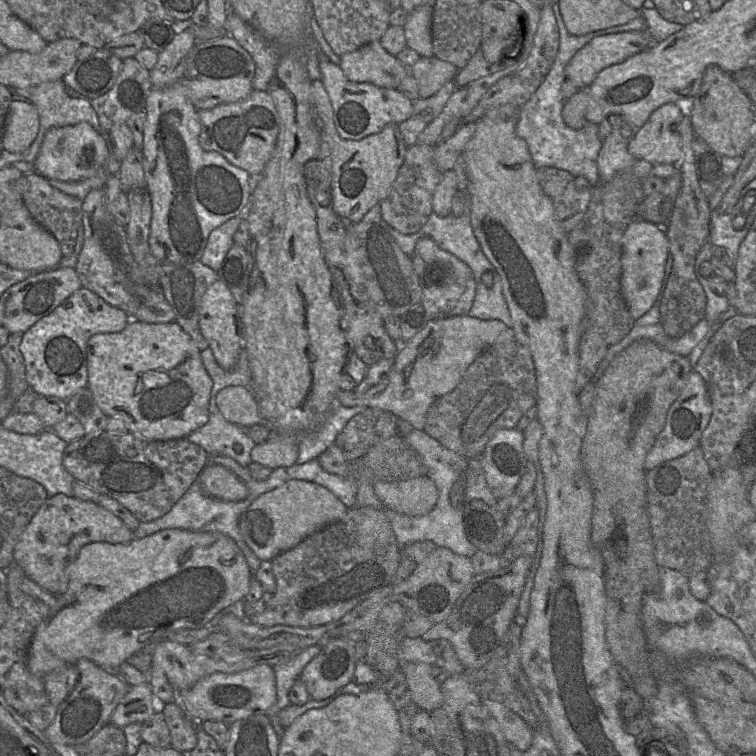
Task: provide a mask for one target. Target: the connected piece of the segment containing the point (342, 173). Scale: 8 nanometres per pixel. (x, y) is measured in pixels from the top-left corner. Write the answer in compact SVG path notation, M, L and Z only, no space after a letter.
M321 80L312 81L311 96L320 126L321 141L326 142L331 150L333 210L347 223L358 222L373 206L389 195L404 162L408 145L396 123L391 123L379 133L360 140L341 138L335 127L330 97Z

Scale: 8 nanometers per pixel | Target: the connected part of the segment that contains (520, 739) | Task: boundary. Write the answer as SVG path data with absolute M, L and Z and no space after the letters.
M482 700L490 715L499 723L505 739L518 750L525 751L533 742L534 728L525 722L518 714L503 704Z

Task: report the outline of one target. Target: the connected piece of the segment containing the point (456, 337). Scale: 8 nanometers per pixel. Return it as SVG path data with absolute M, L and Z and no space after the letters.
M469 315L429 320L410 341L400 344L384 380L362 394L353 390L339 392L338 401L344 407L365 406L388 411L422 430L432 403L451 392L469 365L506 330L508 327L500 320L481 320Z

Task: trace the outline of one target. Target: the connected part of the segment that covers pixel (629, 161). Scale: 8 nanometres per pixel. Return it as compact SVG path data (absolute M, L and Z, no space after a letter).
M619 115L607 116L613 129L602 141L597 157L597 170L601 182L608 182L617 173L632 166L637 159L629 153L628 144L635 131Z

